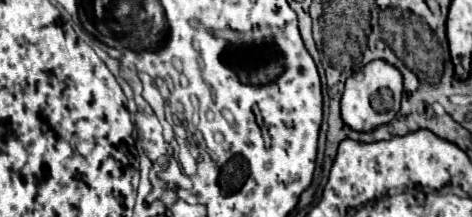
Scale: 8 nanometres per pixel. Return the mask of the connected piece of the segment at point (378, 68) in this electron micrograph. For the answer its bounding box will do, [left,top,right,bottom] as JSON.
[340,60,402,132]

